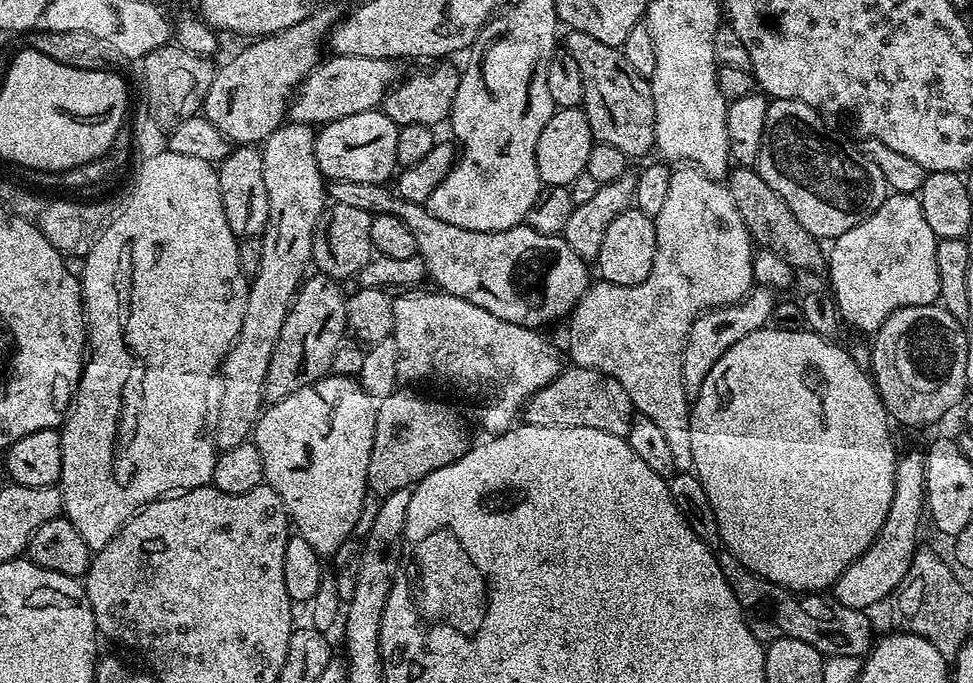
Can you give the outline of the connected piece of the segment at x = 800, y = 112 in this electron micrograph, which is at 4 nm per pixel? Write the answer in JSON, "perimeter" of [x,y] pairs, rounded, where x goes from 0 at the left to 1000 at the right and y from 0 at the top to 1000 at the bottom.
{"perimeter":[[[794,145],[787,161],[787,184],[783,196],[783,214],[775,242],[782,261],[799,281],[816,307],[816,319],[832,337],[832,343],[847,354],[854,354],[860,346],[869,343],[869,337],[878,337],[882,325],[894,319],[902,302],[915,284],[911,261],[906,261],[906,249],[898,243],[883,215],[866,211],[853,189],[847,183],[848,171],[840,160],[828,155],[823,146]]]}

